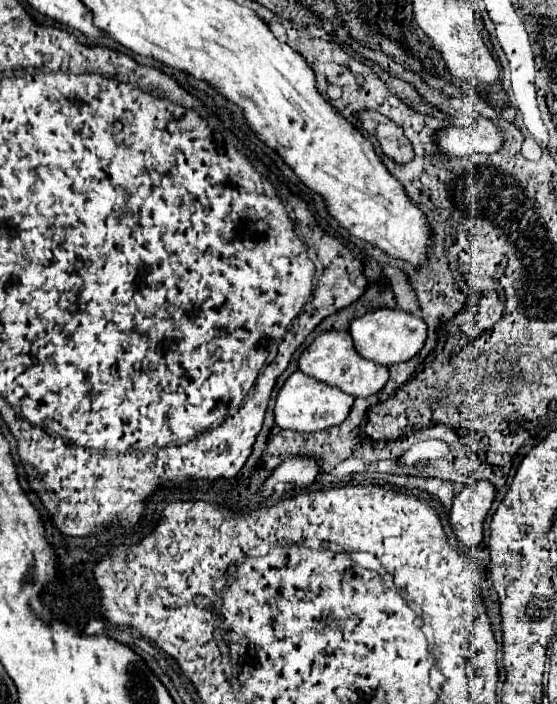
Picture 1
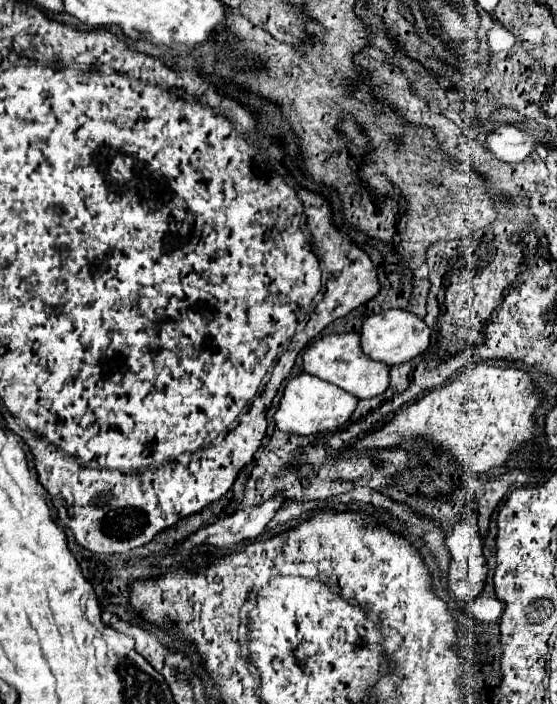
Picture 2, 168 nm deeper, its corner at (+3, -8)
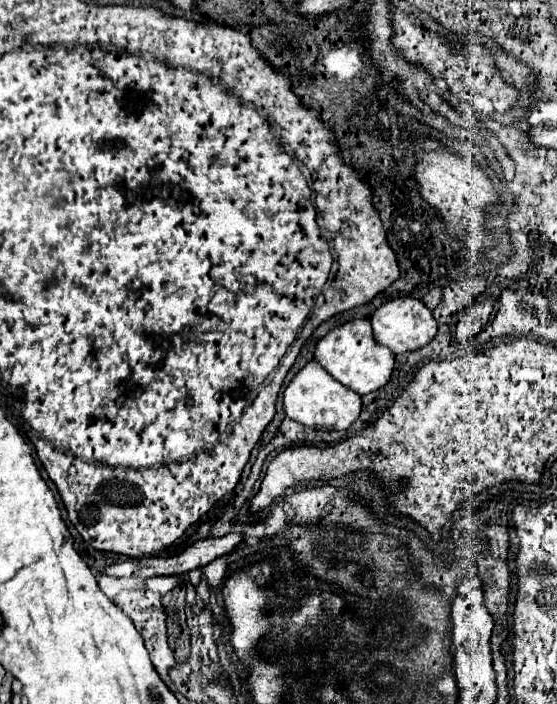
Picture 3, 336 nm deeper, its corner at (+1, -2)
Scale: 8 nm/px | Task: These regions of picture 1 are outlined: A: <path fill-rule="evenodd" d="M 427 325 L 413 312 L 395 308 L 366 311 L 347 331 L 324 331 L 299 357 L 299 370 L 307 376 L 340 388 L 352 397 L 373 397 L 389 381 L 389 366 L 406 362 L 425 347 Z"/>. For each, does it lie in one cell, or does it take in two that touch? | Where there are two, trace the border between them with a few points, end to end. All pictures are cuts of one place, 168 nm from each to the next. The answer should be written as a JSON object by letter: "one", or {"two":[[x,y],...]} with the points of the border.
{"A":{"two":[[348,330],[352,338],[353,347],[359,353],[367,359],[388,367]]}}

